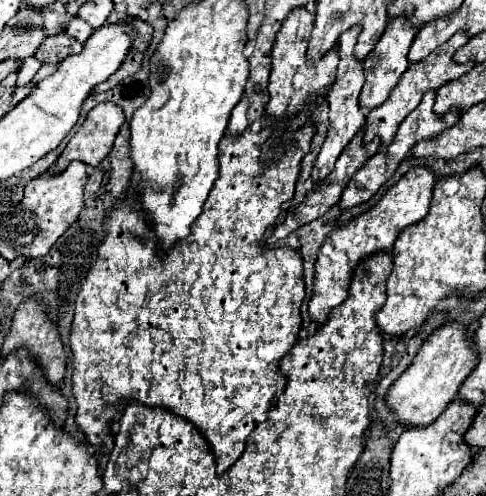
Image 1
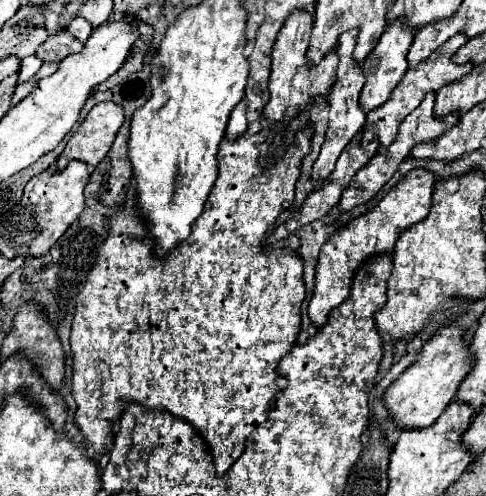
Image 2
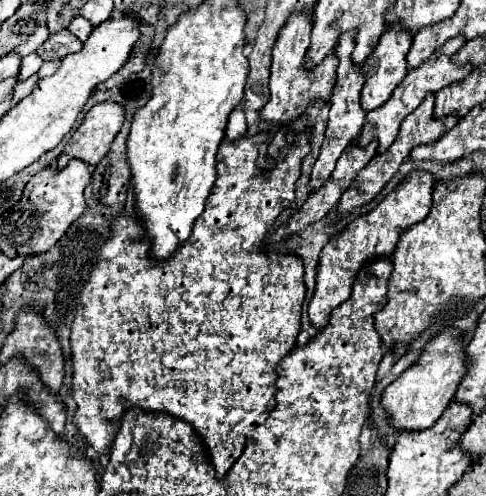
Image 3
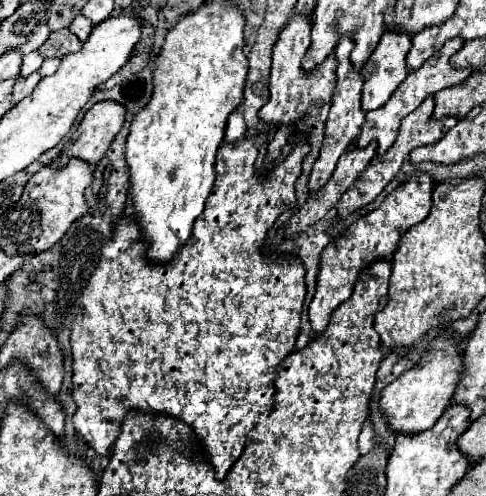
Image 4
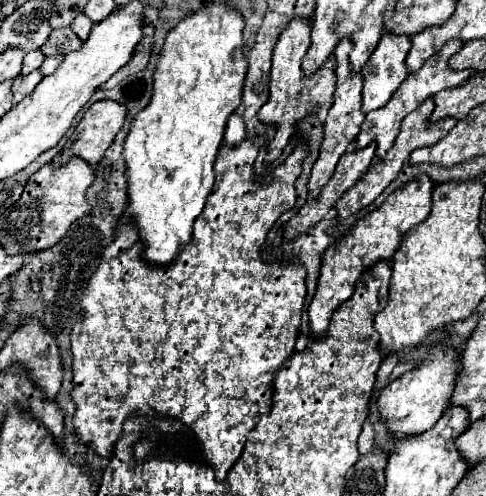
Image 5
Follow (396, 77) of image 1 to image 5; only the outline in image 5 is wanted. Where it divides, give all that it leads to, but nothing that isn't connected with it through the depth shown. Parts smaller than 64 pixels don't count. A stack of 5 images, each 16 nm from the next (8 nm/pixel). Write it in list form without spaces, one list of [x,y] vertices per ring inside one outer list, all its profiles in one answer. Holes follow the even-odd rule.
[[[396,36],[380,38],[380,44],[372,52],[368,64],[362,68],[364,114],[382,108],[406,80],[408,70],[404,60],[408,50],[410,50],[410,40],[396,40]]]

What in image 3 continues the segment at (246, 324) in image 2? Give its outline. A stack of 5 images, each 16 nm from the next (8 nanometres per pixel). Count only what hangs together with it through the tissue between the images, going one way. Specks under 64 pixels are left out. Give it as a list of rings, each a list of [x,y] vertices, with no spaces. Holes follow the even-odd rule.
[[[254,134],[254,136],[244,136],[236,142],[221,142],[217,154],[218,178],[214,182],[214,188],[206,200],[206,208],[204,212],[196,218],[194,222],[194,232],[188,238],[188,244],[184,244],[184,248],[180,248],[180,252],[176,252],[176,256],[172,256],[172,260],[168,260],[168,264],[152,264],[152,260],[148,260],[148,256],[144,256],[144,248],[148,248],[148,244],[144,244],[144,240],[140,240],[140,228],[136,228],[136,220],[132,220],[132,214],[122,212],[114,222],[112,222],[112,236],[108,240],[108,244],[104,244],[104,248],[100,250],[100,258],[96,268],[92,270],[92,276],[88,278],[84,290],[80,292],[80,300],[78,300],[78,312],[76,312],[76,320],[72,324],[72,334],[70,334],[70,344],[72,344],[72,396],[78,404],[76,414],[74,414],[74,426],[78,428],[78,432],[84,436],[86,444],[92,446],[98,454],[110,454],[110,446],[114,444],[118,430],[120,430],[120,422],[124,418],[124,414],[128,412],[128,408],[138,406],[144,412],[162,412],[162,414],[170,414],[174,418],[184,420],[186,424],[190,424],[196,432],[196,436],[202,440],[206,454],[210,454],[210,462],[216,468],[216,478],[222,480],[226,476],[226,472],[230,470],[230,466],[240,458],[244,444],[246,444],[246,436],[250,434],[250,430],[262,422],[274,408],[274,394],[276,394],[276,368],[278,364],[284,360],[284,356],[288,356],[296,344],[296,336],[300,332],[300,310],[302,310],[302,302],[304,302],[304,294],[306,294],[306,286],[304,286],[304,266],[302,260],[286,254],[286,252],[270,252],[270,254],[262,254],[258,248],[263,244],[263,241],[271,229],[276,219],[283,210],[282,202],[295,201],[295,182],[300,176],[300,164],[304,160],[304,156],[310,152],[308,146],[308,134],[298,134],[296,142],[290,148],[290,156],[292,156],[292,168],[272,168],[268,174],[262,174],[256,168],[256,158],[258,158],[258,146],[266,142],[266,134]]]

